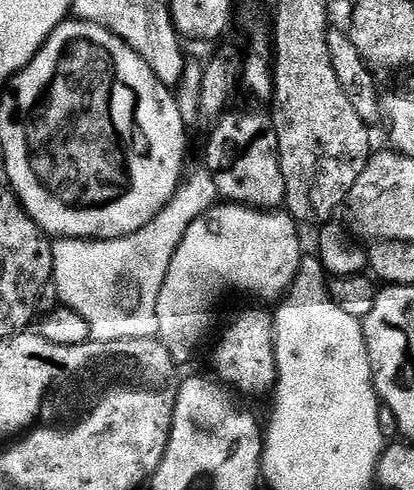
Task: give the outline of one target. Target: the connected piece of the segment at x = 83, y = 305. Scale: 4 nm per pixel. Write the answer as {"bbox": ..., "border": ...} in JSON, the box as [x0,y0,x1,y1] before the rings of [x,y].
{"bbox":[53,167,218,341],"border":[[[198,167],[182,180],[172,199],[139,231],[110,241],[57,239],[53,247],[53,276],[58,302],[87,319],[94,341],[126,341],[156,338],[159,331],[157,304],[171,255],[183,243],[187,227],[218,204],[215,179],[209,170]]]}

